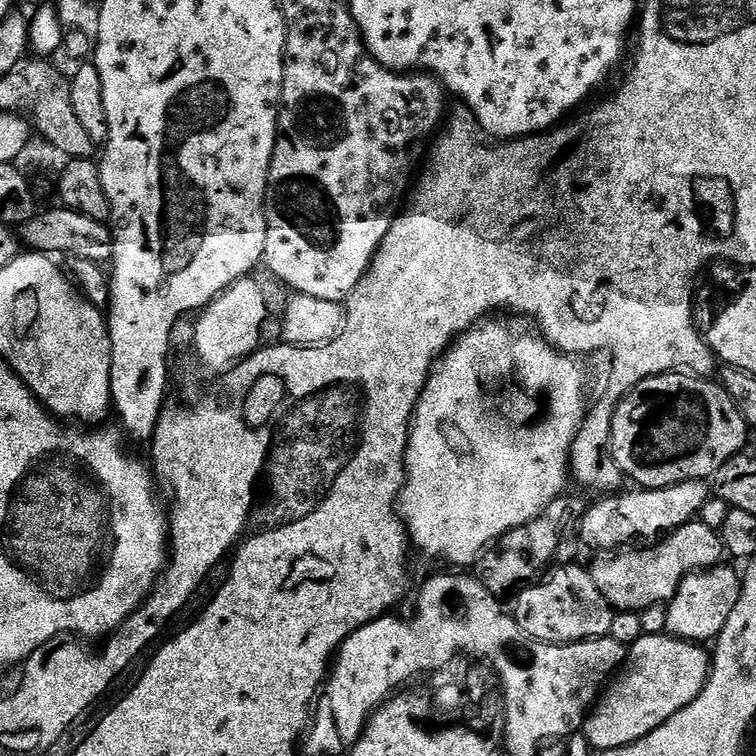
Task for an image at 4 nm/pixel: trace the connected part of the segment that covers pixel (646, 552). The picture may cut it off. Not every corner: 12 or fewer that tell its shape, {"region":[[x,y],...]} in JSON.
{"region":[[699,518],[590,564],[617,613],[667,605],[725,559]]}

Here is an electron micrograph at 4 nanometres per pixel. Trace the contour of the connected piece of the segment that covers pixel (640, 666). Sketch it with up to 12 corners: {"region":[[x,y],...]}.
{"region":[[642,635],[582,731],[603,754],[646,738],[708,681],[710,652]]}

